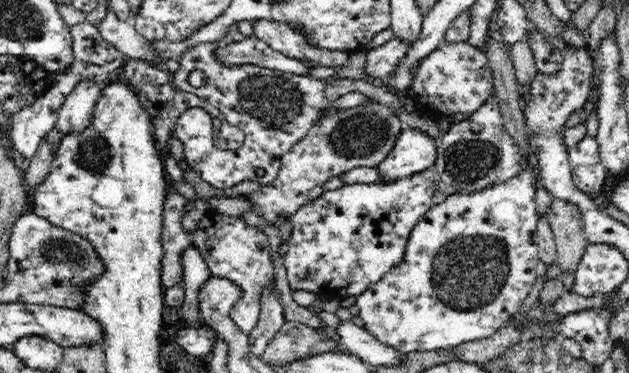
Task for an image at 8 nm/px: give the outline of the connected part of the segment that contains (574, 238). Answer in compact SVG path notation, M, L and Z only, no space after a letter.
M553 198L549 212L546 217L557 249L555 261L564 272L574 272L589 245L582 231L582 219L578 220L578 207Z

